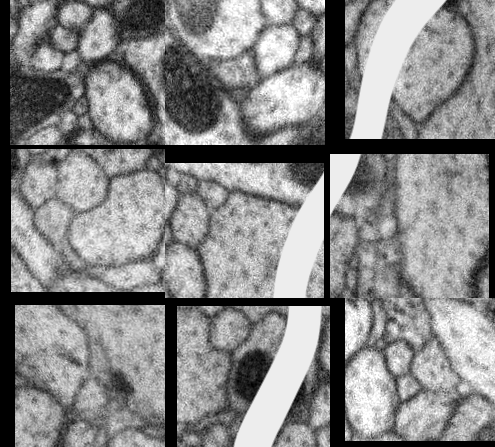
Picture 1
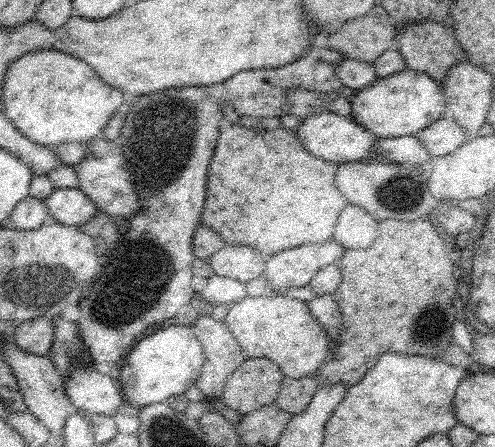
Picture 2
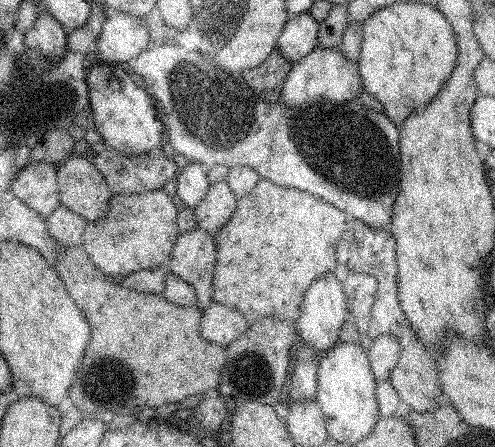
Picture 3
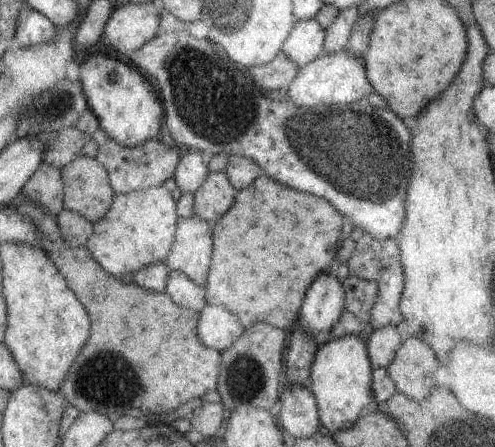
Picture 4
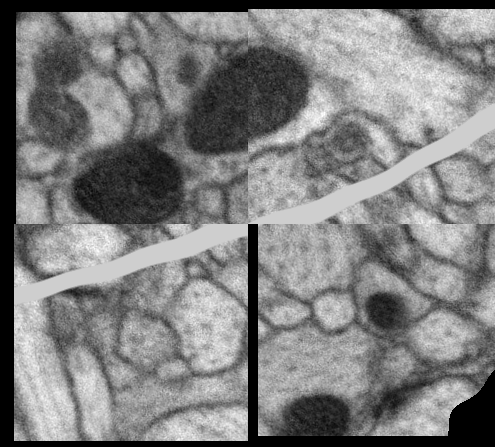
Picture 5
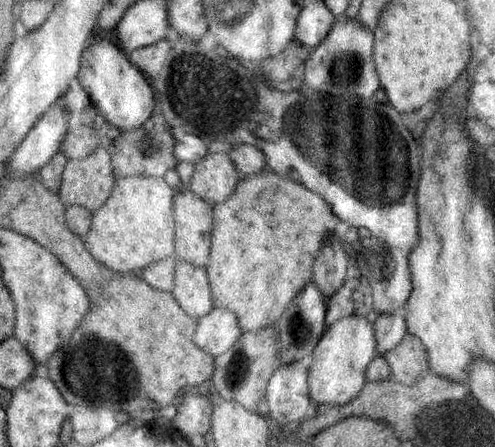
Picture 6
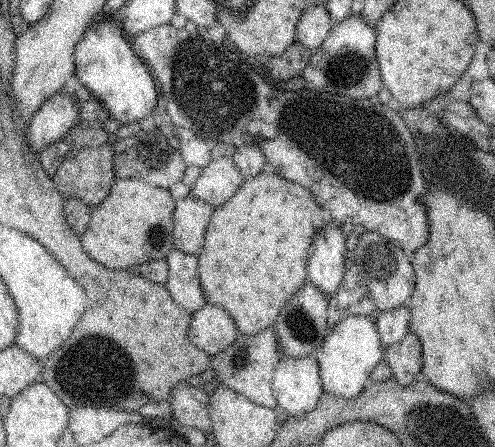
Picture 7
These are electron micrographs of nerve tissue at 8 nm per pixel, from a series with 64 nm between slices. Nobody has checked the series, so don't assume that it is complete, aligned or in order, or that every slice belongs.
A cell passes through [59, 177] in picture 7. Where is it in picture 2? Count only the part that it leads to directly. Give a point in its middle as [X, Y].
[256, 382]

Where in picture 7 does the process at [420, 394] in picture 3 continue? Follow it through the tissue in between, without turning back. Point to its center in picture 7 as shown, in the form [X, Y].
[405, 359]

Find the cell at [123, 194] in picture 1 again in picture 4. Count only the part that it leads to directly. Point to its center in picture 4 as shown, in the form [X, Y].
[140, 227]

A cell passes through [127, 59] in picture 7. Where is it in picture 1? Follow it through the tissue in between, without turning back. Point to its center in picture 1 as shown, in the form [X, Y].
[117, 106]

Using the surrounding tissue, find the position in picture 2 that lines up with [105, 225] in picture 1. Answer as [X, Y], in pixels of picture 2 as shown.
[291, 347]

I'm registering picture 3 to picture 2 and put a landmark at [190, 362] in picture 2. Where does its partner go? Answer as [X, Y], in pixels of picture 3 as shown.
[122, 144]

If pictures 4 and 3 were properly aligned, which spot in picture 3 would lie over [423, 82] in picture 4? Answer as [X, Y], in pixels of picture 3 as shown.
[418, 86]

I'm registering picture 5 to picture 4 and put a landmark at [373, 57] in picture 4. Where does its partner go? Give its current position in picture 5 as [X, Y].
[186, 29]

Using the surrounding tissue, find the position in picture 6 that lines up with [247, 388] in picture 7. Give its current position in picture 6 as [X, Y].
[242, 392]

